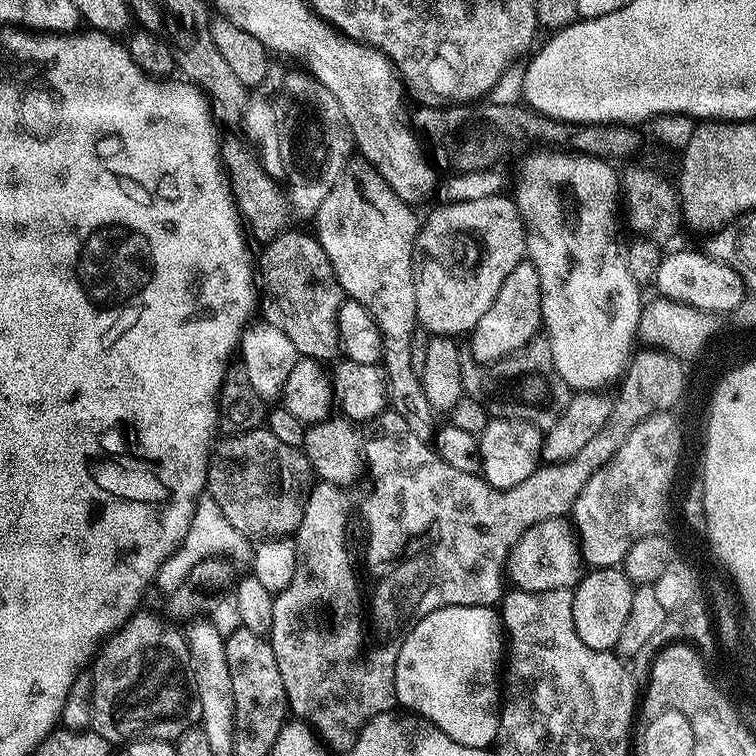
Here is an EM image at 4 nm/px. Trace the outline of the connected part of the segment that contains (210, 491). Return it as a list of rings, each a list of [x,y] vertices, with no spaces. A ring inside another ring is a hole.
[[[264,426],[223,438],[213,447],[209,457],[205,484],[207,495],[214,498],[230,526],[238,530],[241,537],[254,536],[254,539],[261,540],[293,535],[301,524],[305,502],[312,488],[312,471],[303,451],[279,441]]]

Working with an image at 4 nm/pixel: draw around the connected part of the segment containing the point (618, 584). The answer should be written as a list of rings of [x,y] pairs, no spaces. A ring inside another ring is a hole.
[[[619,567],[593,568],[581,575],[576,585],[572,601],[574,602],[574,630],[590,650],[603,652],[615,649],[622,630],[626,627],[626,618],[630,618],[630,602],[634,585],[626,573]]]

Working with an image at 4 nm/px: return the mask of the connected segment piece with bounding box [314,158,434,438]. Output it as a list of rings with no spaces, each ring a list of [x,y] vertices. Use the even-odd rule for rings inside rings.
[[[353,159],[344,173],[356,182],[356,192],[362,196],[362,200],[384,216],[384,224],[378,224],[380,230],[370,232],[314,232],[314,235],[322,250],[326,250],[330,266],[334,266],[334,274],[345,297],[366,306],[380,331],[380,359],[384,379],[388,382],[389,405],[395,411],[407,414],[410,431],[428,438],[434,432],[434,412],[430,402],[426,402],[420,374],[415,373],[410,364],[411,338],[418,327],[414,257],[417,255],[416,238],[420,235],[422,220],[412,213],[415,212],[413,205],[398,198],[386,178],[382,178],[382,174],[378,174],[378,170],[367,160]]]

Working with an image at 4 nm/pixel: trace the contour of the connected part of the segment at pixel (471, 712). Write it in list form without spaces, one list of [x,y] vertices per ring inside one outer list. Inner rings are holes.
[[[450,606],[442,610],[434,610],[434,614],[426,614],[426,618],[422,618],[422,622],[418,622],[418,626],[414,626],[414,630],[410,630],[410,634],[406,638],[406,642],[402,642],[402,650],[398,650],[398,662],[394,670],[394,682],[396,683],[396,702],[401,709],[407,710],[409,713],[415,714],[421,720],[428,720],[434,726],[438,726],[438,730],[442,730],[454,742],[458,742],[462,746],[470,746],[471,748],[488,748],[495,745],[496,735],[498,734],[498,726],[500,725],[500,705],[502,703],[502,688],[499,683],[488,684],[497,676],[502,668],[502,661],[506,656],[506,633],[502,623],[502,616],[495,607],[489,606]]]

